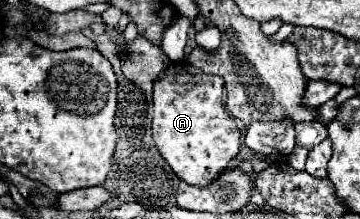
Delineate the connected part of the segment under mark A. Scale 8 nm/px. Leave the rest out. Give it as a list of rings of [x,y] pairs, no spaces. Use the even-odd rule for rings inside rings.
[[[187,63],[169,65],[165,75],[155,81],[153,141],[175,175],[193,187],[209,187],[217,181],[241,147],[241,133],[223,107],[223,87],[221,77],[205,75]]]

